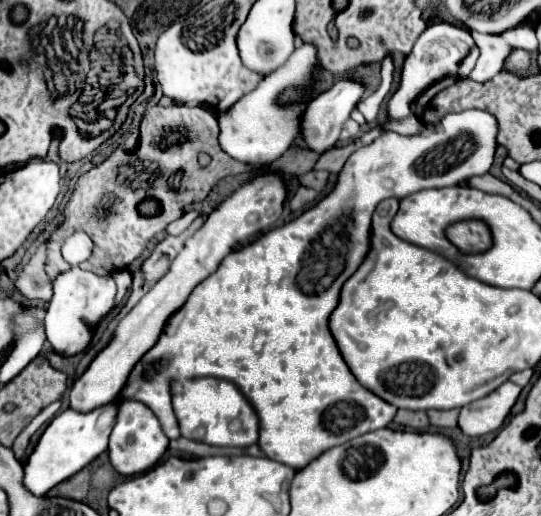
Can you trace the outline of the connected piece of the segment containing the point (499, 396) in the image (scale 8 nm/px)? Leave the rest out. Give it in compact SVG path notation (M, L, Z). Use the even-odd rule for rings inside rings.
M504 382L496 390L492 390L488 396L470 402L460 410L458 426L466 436L482 436L488 432L498 430L504 424L504 418L508 416L510 408L514 406L520 386L514 382Z

